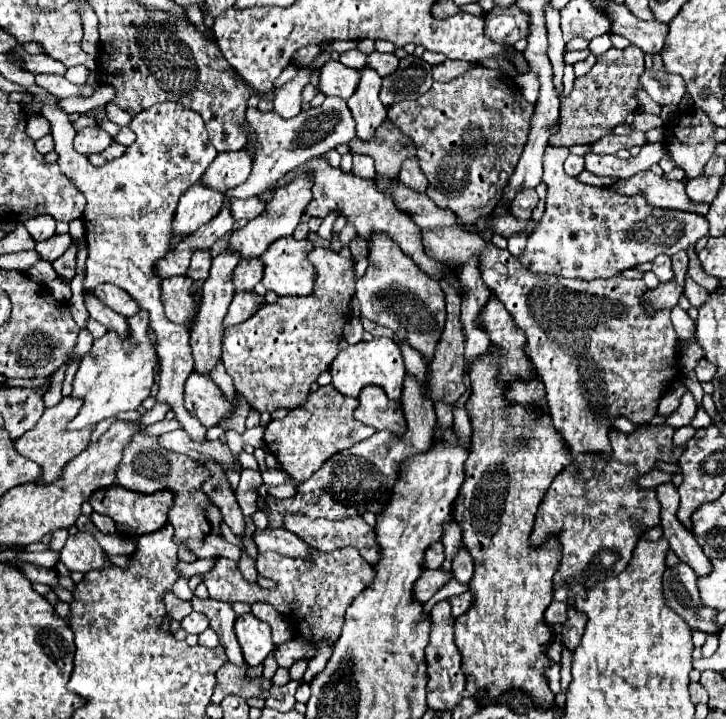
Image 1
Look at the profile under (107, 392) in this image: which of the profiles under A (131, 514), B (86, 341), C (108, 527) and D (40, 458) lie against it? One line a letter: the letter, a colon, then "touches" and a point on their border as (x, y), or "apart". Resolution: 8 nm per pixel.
A: apart
B: touches (90, 347)
C: apart
D: touches (76, 415)

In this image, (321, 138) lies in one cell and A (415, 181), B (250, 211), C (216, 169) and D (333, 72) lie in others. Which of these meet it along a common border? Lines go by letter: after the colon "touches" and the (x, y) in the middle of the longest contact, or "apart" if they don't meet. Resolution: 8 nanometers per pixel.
A: apart
B: touches (243, 198)
C: touches (246, 179)
D: touches (337, 97)

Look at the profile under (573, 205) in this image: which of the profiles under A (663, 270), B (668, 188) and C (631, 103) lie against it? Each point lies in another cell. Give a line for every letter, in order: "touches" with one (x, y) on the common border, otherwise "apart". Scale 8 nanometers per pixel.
A: touches (659, 255)
B: touches (655, 204)
C: touches (558, 144)

